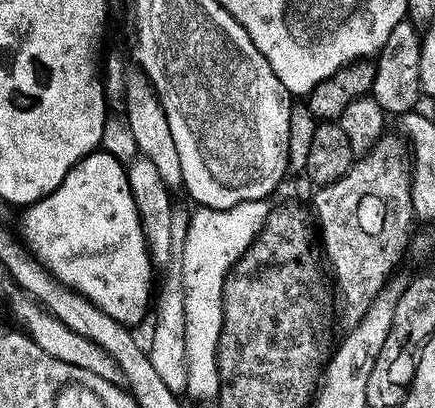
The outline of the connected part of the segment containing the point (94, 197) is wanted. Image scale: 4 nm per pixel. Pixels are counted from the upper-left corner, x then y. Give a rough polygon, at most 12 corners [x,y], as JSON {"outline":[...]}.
{"outline":[[90,153],[25,206],[40,264],[124,326],[152,262],[127,166]]}

